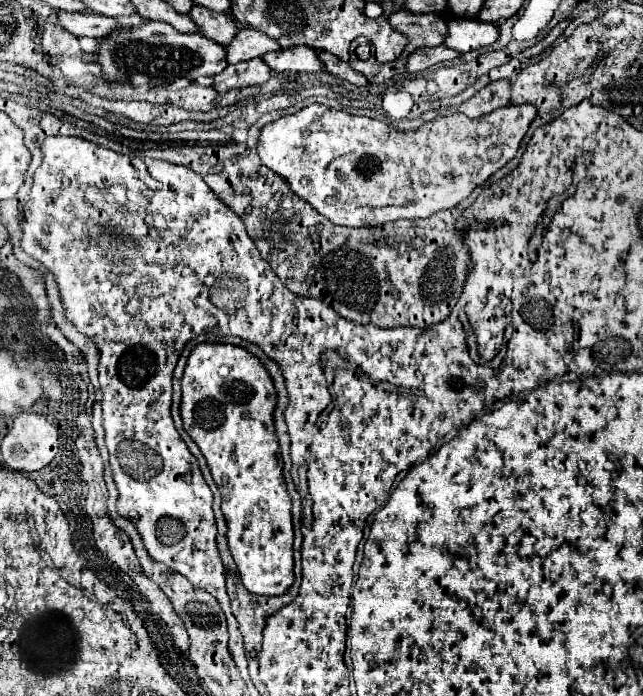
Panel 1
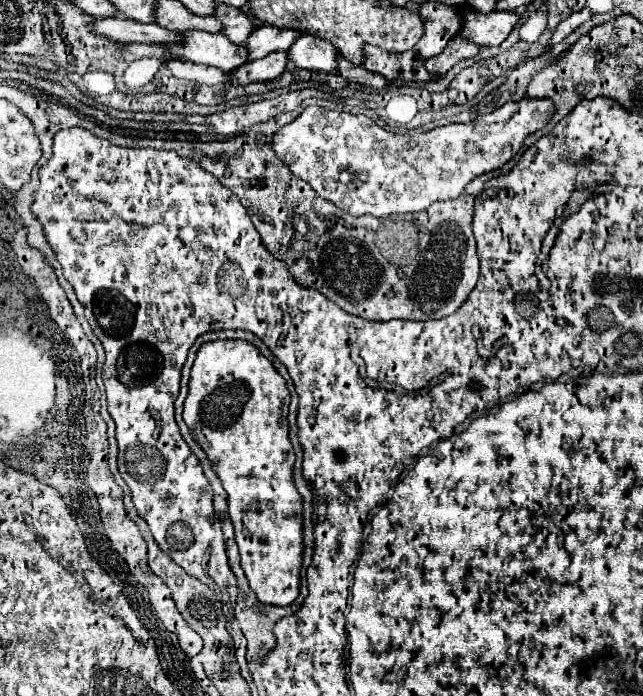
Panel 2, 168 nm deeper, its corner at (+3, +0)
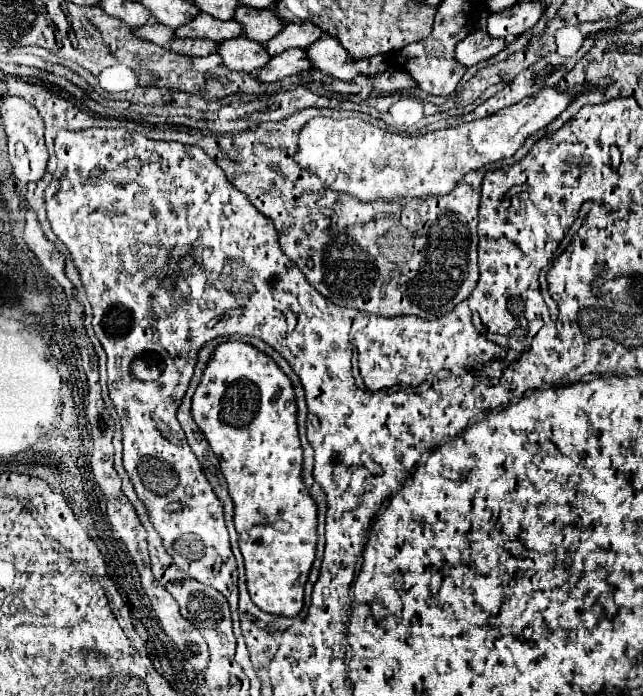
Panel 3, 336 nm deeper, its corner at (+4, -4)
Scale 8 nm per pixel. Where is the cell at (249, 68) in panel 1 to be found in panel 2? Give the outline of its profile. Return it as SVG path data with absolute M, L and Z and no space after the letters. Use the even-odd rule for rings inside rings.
M276 51L272 55L266 55L264 59L248 61L246 65L232 71L232 83L234 85L248 85L248 83L254 83L254 81L276 79L278 75L282 75L286 71L288 61L290 59L288 59L286 51Z

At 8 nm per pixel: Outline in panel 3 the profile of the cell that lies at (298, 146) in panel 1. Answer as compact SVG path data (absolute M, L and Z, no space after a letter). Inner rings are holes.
M555 87L545 89L487 119L431 131L419 137L401 137L365 123L359 117L313 117L299 131L299 149L293 155L293 161L311 175L317 175L327 189L347 193L361 203L373 203L377 199L391 203L405 197L425 201L453 191L469 171L513 157L529 135L545 129L567 109L573 93L579 89L581 87L575 87L567 93L559 93Z

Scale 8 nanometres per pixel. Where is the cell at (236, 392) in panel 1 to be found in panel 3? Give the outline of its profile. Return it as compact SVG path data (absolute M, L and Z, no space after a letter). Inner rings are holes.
M219 343L203 369L203 377L191 399L193 421L203 431L211 451L217 455L235 503L235 529L245 559L247 589L259 609L275 615L295 617L303 609L303 587L315 559L317 505L301 479L303 449L297 433L295 393L277 363L249 343Z

